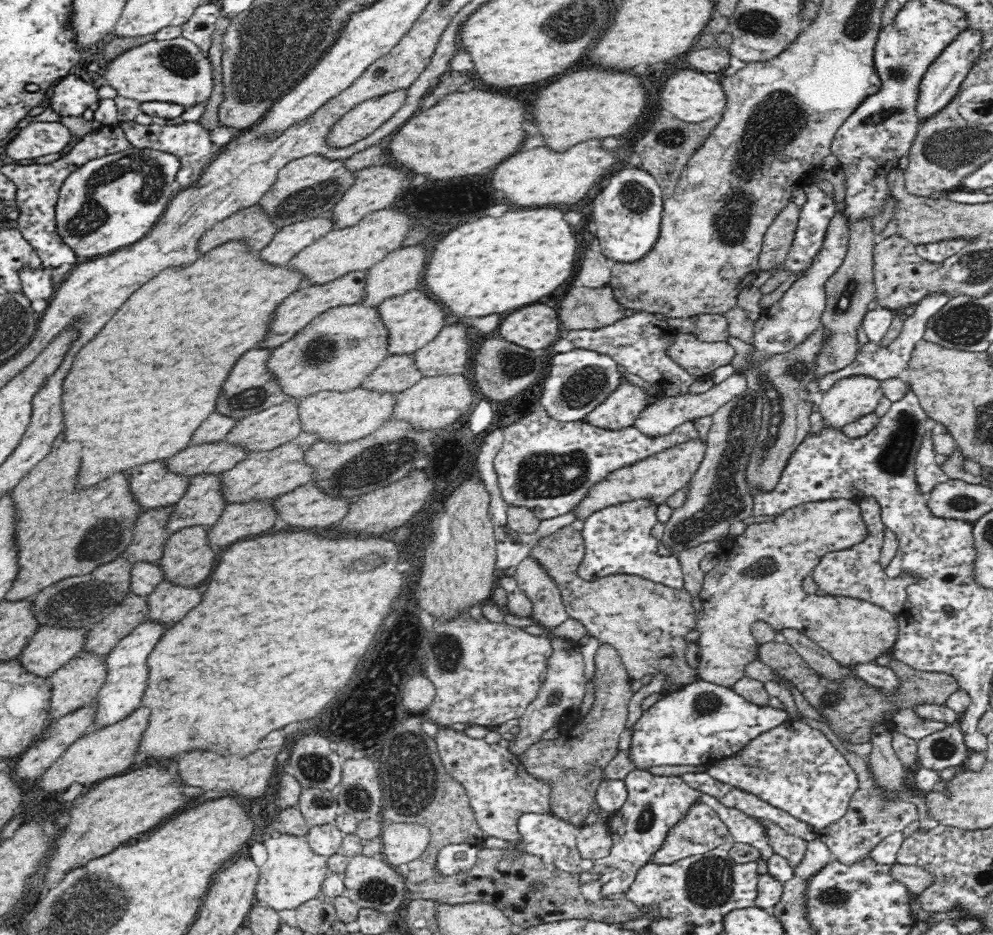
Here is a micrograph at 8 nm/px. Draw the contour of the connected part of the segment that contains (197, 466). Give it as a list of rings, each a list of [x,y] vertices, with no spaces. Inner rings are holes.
[[[220,439],[187,446],[168,460],[174,471],[194,476],[208,471],[223,473],[244,461],[249,454],[246,445]]]

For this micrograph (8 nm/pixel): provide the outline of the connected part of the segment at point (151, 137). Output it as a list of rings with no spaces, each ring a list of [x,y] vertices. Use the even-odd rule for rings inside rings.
[[[133,121],[122,123],[120,126],[123,128],[125,137],[132,148],[155,150],[156,152],[161,152],[163,155],[173,156],[177,160],[179,167],[174,175],[174,187],[177,187],[177,189],[186,189],[187,187],[191,187],[195,182],[198,182],[202,176],[202,172],[211,163],[215,154],[220,151],[210,144],[208,138],[209,131],[204,130],[196,122],[184,122],[181,125],[167,126],[155,121],[150,126],[142,126]]]

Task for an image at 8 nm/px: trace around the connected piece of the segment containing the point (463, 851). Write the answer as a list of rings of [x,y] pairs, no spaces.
[[[448,844],[442,848],[436,855],[434,862],[434,870],[438,874],[450,876],[472,868],[472,864],[476,862],[478,847],[470,844]]]

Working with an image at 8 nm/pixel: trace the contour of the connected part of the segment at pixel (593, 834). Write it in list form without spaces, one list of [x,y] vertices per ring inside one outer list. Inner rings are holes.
[[[597,821],[594,826],[582,827],[577,838],[582,857],[591,861],[605,858],[613,848],[612,834],[600,821]]]

